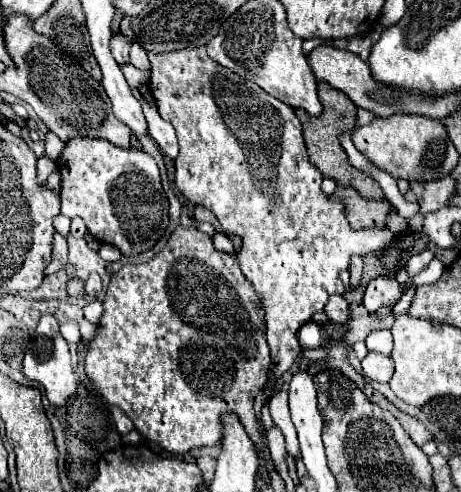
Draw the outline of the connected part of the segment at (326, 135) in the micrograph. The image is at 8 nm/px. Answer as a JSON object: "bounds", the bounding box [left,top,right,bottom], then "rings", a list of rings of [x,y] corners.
{"bounds":[296,81,384,201],"rings":[[[320,81],[318,83],[318,99],[322,103],[322,115],[318,117],[312,117],[308,115],[306,111],[296,111],[300,123],[302,123],[302,133],[304,133],[304,141],[306,141],[306,147],[308,147],[308,155],[310,155],[310,163],[316,165],[320,169],[320,173],[324,177],[330,177],[334,179],[338,185],[344,185],[344,187],[352,187],[356,189],[364,199],[374,199],[374,201],[384,201],[384,193],[380,189],[380,185],[370,177],[366,175],[364,171],[356,169],[350,165],[340,141],[338,141],[338,135],[342,131],[352,131],[354,129],[354,121],[356,121],[356,105],[342,95],[342,91],[336,91],[332,89],[328,83]]]}

